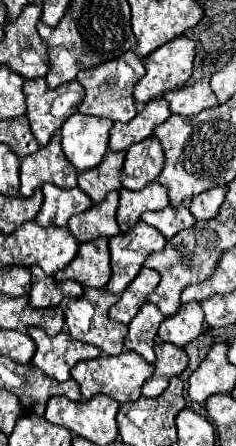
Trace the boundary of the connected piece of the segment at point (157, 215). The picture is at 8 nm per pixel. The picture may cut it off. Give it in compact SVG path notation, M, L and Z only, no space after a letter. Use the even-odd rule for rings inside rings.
M184 201L180 207L166 207L162 211L144 213L142 221L156 227L166 239L172 239L178 231L188 229L196 223L196 219L190 213L190 201Z

